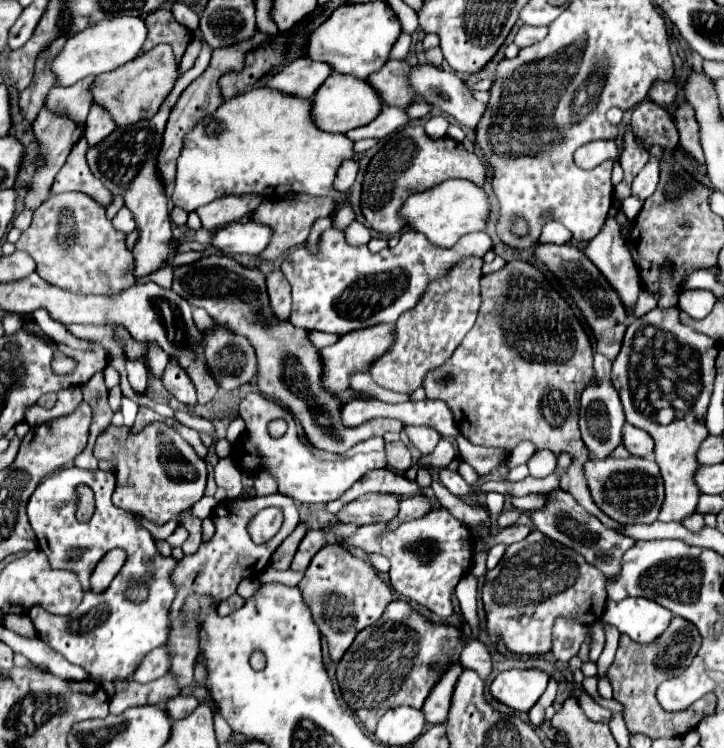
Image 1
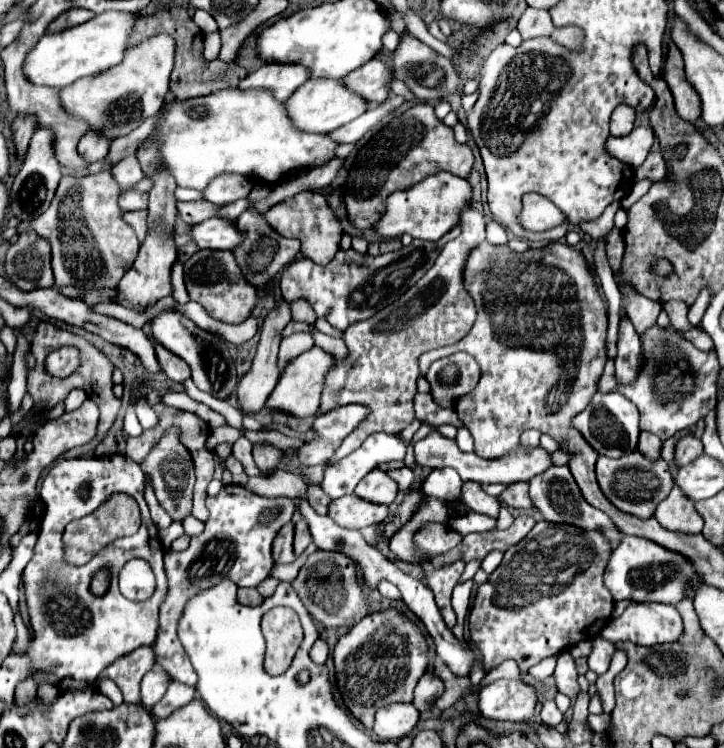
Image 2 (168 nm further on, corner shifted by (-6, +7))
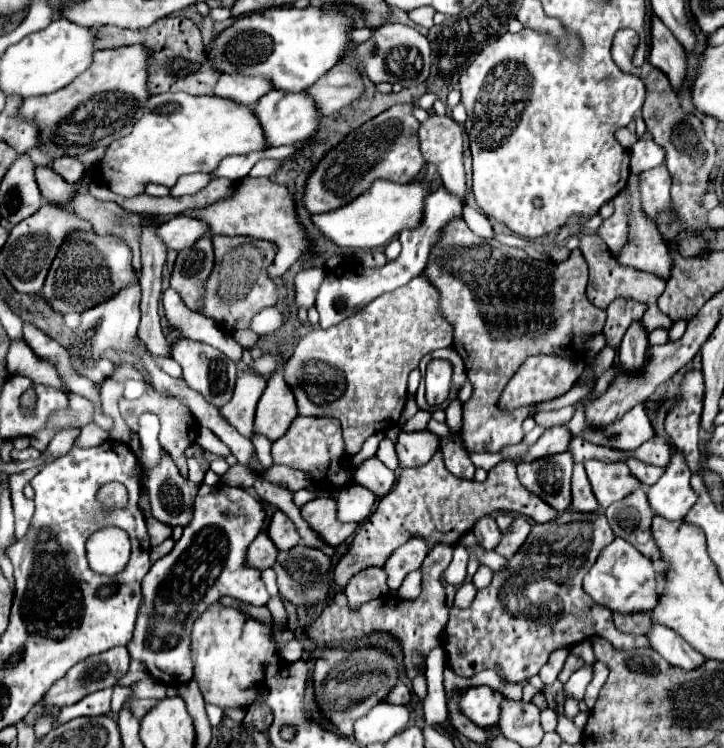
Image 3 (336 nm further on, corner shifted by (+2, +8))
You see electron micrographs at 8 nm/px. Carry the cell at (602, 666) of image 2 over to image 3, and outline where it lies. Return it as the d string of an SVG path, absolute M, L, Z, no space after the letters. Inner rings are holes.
M584 666L582 670L574 672L570 676L570 680L564 684L564 696L572 696L574 700L582 702L586 686L590 680L592 680L592 666Z

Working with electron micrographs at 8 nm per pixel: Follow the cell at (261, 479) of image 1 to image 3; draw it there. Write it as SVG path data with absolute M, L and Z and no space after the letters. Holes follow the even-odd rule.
M246 370L246 372L238 374L234 398L230 400L230 404L226 404L220 410L222 418L246 438L252 436L256 402L262 396L264 388L266 388L266 378L260 374L254 374L252 370Z

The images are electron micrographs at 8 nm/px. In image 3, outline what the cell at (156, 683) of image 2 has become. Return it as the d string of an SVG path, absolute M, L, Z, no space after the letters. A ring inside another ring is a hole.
M132 660L132 662L130 662L130 670L128 670L126 676L120 680L120 686L132 686L134 682L138 682L138 680L142 680L142 678L146 678L146 668L144 668L144 664Z

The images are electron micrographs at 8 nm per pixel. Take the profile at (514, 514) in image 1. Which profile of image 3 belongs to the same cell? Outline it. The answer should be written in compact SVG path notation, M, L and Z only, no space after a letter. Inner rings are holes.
M410 540L402 548L398 548L394 556L390 556L390 560L384 564L384 572L388 576L388 588L396 592L402 586L406 574L422 566L426 554L428 552L424 540Z

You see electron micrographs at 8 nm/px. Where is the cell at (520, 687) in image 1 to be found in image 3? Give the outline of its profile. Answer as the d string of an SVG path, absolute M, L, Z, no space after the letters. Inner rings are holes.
M472 686L460 696L458 710L476 726L488 728L488 726L496 726L498 722L500 702L502 702L502 694L490 690L490 686Z

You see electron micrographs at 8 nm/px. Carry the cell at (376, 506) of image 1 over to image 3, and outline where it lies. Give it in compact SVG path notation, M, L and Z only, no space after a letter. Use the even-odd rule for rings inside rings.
M314 498L306 502L302 508L302 518L308 526L322 538L322 542L330 546L342 544L350 534L354 534L358 524L342 524L334 518L334 500L330 498Z

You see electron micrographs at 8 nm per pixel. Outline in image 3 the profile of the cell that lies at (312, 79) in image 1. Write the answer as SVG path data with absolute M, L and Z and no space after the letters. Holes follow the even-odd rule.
M226 74L218 78L212 90L214 96L234 100L240 106L248 106L248 108L252 108L254 102L258 102L260 96L264 96L266 92L270 92L268 80L262 80L258 76L250 78L250 76L226 76Z

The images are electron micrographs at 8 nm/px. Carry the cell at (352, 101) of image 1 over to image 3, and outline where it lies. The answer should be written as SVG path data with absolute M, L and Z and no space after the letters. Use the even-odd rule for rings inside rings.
M270 90L268 94L264 94L254 104L252 112L254 112L258 124L262 126L266 148L276 148L276 146L288 146L288 144L304 142L306 138L310 138L318 130L320 120L322 120L318 116L318 110L314 108L314 102L310 100L310 96L306 96L306 92L288 94L288 92Z

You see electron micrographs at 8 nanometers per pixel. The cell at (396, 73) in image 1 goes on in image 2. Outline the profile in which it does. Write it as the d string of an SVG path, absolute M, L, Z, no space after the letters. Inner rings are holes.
M374 57L360 69L348 73L344 85L348 85L354 93L362 95L368 103L382 103L390 93L390 83L394 79L394 69L380 57Z

